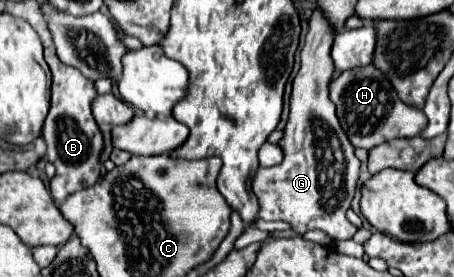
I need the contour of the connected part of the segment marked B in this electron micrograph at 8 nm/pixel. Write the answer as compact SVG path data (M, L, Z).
M36 29L42 45L44 45L44 59L52 71L52 101L50 113L42 127L42 137L46 139L48 151L46 159L56 167L56 177L50 181L50 193L56 203L62 203L68 195L92 187L100 179L100 151L102 151L102 133L92 117L90 103L96 97L94 83L86 79L78 69L68 67L58 61L52 37L48 29Z

